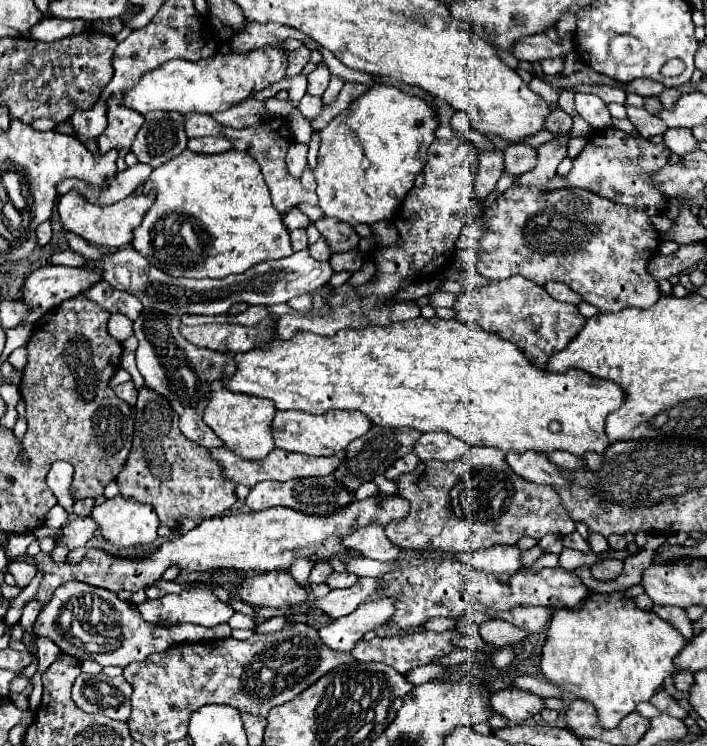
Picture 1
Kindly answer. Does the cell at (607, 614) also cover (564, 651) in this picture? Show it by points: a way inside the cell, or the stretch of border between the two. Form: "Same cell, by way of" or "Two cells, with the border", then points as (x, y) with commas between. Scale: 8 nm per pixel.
Same cell, by way of (581, 642)

